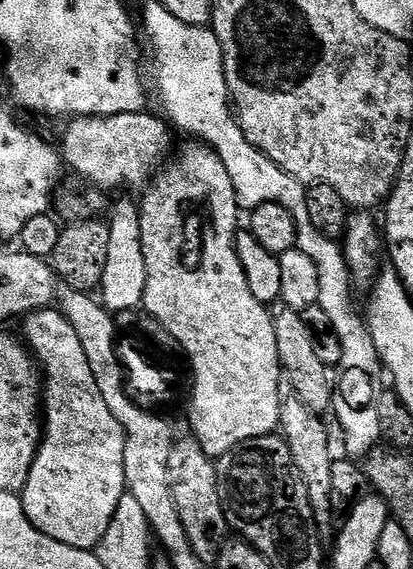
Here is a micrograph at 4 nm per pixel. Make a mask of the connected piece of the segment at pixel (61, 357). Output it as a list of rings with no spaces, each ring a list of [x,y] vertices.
[[[61,310],[33,311],[25,316],[23,323],[26,324],[20,332],[21,338],[40,364],[40,375],[44,380],[44,430],[32,469],[20,492],[22,508],[28,521],[32,521],[40,533],[64,541],[64,545],[94,551],[101,544],[104,533],[108,533],[108,525],[112,525],[116,505],[120,505],[123,495],[127,494],[124,473],[126,438],[120,421],[112,417],[112,409],[108,409],[108,401],[104,401],[104,393],[100,393],[100,385],[96,385],[96,377],[92,377],[92,365],[88,365],[88,356],[84,353],[84,345],[80,345],[76,329],[72,329]]]

